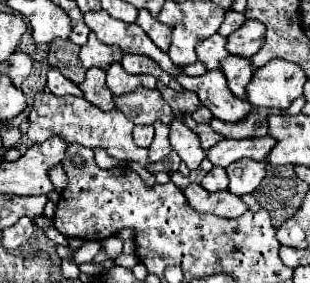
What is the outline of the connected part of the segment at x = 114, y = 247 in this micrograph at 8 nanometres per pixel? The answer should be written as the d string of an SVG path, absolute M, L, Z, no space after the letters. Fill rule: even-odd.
M107 238L105 240L105 250L103 252L99 252L95 258L93 258L93 262L95 264L101 264L101 262L105 262L105 260L109 260L109 258L115 258L115 256L119 256L119 252L123 250L123 242L121 242L121 238Z

